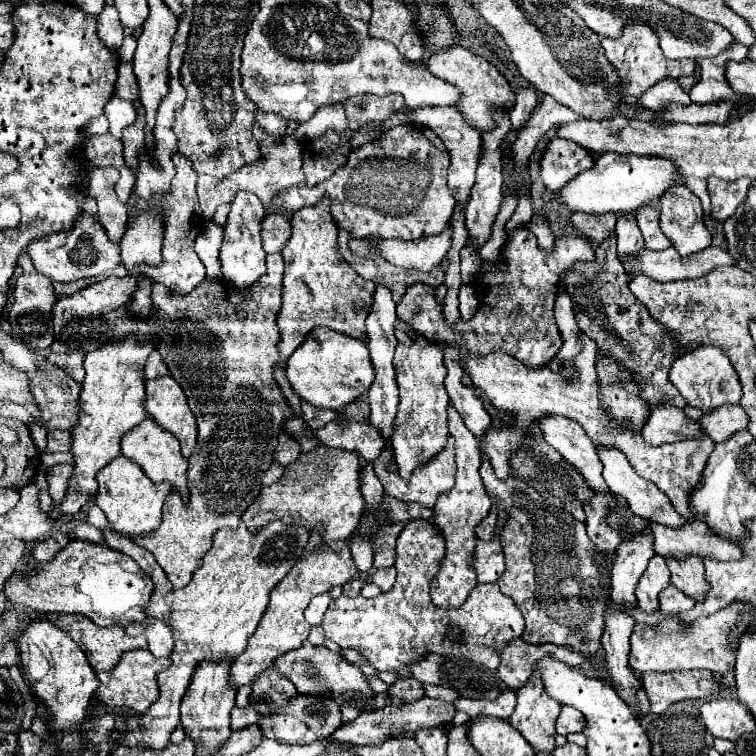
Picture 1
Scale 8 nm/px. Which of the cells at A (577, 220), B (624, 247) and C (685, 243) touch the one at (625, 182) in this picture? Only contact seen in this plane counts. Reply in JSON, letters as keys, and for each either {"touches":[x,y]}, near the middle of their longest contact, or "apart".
{"A":{"touches":[594,216]},"B":{"touches":[625,212]},"C":{"touches":[667,189]}}

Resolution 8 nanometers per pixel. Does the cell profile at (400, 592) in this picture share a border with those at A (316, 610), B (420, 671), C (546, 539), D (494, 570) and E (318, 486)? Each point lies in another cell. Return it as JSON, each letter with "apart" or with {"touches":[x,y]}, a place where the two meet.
{"A":{"touches":[325,613]},"B":{"touches":[419,659]},"C":{"touches":[515,605]},"D":{"touches":[486,582]},"E":"apart"}

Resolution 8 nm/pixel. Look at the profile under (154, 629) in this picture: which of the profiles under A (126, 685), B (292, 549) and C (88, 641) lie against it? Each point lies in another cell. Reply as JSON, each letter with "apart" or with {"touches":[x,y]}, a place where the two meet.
{"A":{"touches":[155,655]},"B":{"touches":[171,631]},"C":{"touches":[145,640]}}

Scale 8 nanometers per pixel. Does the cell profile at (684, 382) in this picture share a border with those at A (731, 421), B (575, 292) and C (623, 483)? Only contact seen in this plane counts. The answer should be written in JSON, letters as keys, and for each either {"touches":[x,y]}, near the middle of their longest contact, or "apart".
{"A":{"touches":[719,407]},"B":{"touches":[673,384]},"C":"apart"}

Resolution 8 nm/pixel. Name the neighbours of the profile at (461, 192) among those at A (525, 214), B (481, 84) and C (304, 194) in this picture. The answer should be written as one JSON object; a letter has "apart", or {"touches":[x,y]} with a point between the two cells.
{"A":"apart","B":{"touches":[465,120]},"C":{"touches":[428,128]}}

